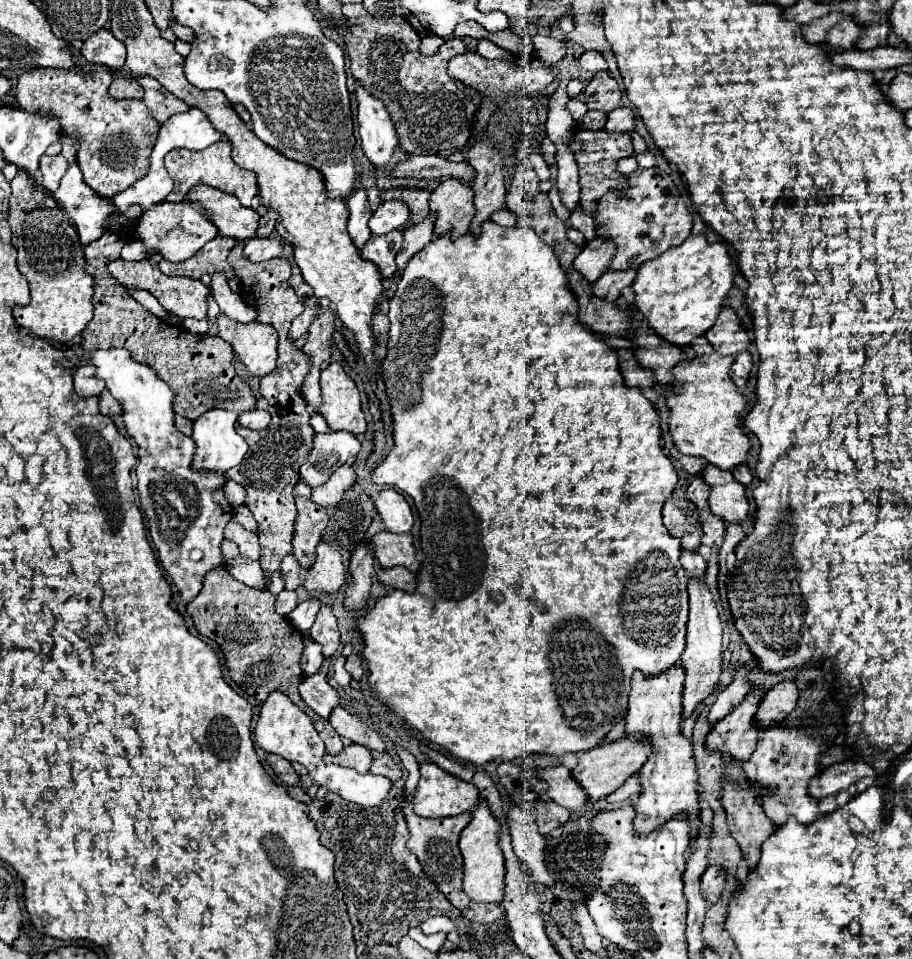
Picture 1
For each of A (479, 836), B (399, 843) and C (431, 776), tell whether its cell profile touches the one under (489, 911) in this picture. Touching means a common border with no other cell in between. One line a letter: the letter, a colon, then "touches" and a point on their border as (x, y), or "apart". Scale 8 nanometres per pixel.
A: touches (463, 869)
B: touches (407, 840)
C: touches (429, 817)

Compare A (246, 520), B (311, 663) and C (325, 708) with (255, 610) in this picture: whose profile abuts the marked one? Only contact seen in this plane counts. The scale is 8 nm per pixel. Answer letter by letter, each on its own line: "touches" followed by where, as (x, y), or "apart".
A: apart
B: touches (300, 658)
C: touches (299, 692)

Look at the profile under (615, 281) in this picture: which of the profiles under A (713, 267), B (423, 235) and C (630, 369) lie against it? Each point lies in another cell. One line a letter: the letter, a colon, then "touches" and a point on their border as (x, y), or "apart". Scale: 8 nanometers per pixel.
A: touches (635, 277)
B: apart
C: apart

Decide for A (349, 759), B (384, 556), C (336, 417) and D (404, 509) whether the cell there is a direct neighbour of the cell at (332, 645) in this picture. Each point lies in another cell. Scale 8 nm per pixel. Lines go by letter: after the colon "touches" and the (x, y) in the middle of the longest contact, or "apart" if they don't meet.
A: apart
B: apart
C: apart
D: apart

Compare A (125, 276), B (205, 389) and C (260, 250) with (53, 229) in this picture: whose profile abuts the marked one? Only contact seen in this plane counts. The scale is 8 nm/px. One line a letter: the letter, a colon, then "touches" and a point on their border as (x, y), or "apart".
A: apart
B: touches (92, 290)
C: apart

